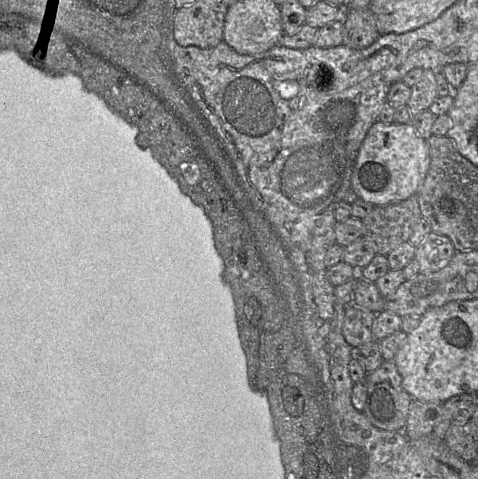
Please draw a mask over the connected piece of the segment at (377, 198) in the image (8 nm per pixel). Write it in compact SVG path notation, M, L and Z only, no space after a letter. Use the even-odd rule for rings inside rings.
M376 121L368 130L351 177L351 187L359 198L374 206L397 203L417 195L430 167L427 140L420 137L410 123Z

